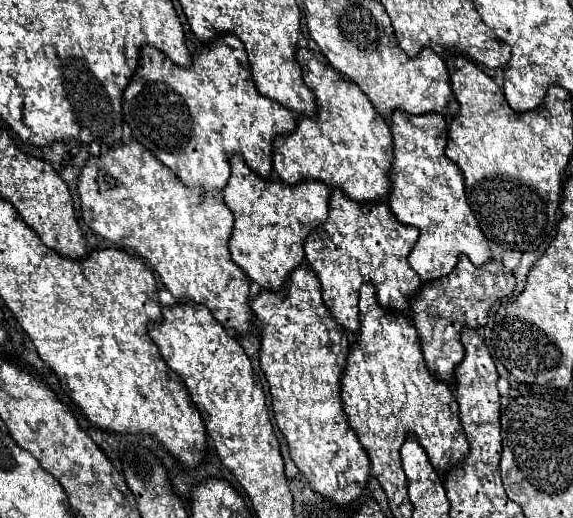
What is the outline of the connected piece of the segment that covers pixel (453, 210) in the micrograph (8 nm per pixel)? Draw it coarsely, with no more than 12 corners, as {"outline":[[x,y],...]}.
{"outline":[[391,113],[389,207],[423,283],[493,255],[439,113]]}

